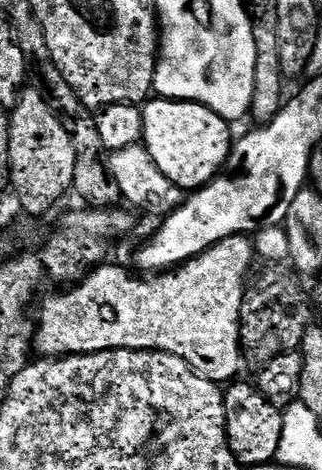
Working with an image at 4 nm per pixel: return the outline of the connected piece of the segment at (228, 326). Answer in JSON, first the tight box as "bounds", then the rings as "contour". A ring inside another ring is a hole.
{"bounds":[32,235,256,383],"contour":[[[246,235],[237,237],[229,237],[220,243],[213,245],[208,251],[204,251],[200,255],[196,255],[191,261],[186,261],[183,265],[179,265],[169,271],[159,272],[157,275],[138,275],[142,277],[133,277],[126,269],[121,269],[118,265],[110,265],[111,263],[103,263],[95,269],[91,269],[85,277],[81,278],[77,283],[71,284],[67,293],[50,293],[41,301],[36,309],[36,328],[34,331],[34,340],[32,349],[39,358],[48,357],[75,357],[78,353],[99,353],[100,351],[108,351],[109,349],[149,349],[156,353],[171,353],[180,359],[184,359],[189,363],[194,371],[201,377],[207,377],[210,381],[219,383],[230,383],[239,376],[238,373],[244,369],[242,360],[242,340],[240,339],[240,323],[242,322],[242,299],[246,295],[248,288],[248,278],[250,273],[250,260],[255,260],[256,254],[251,238]]]}

